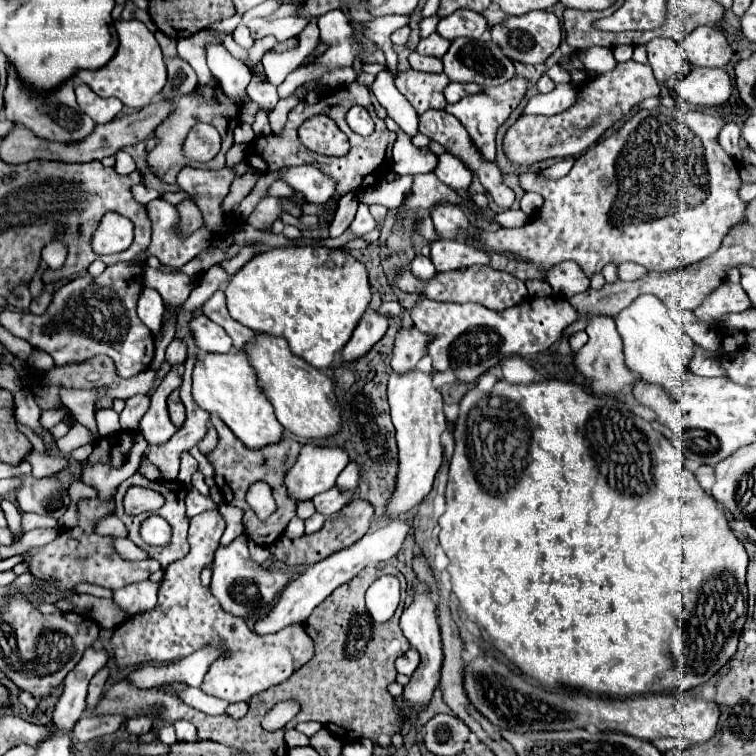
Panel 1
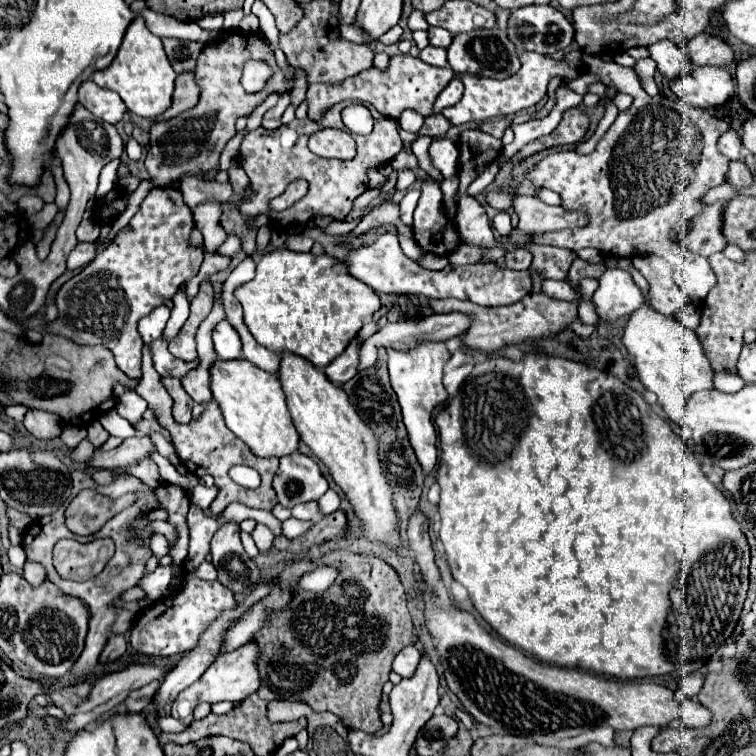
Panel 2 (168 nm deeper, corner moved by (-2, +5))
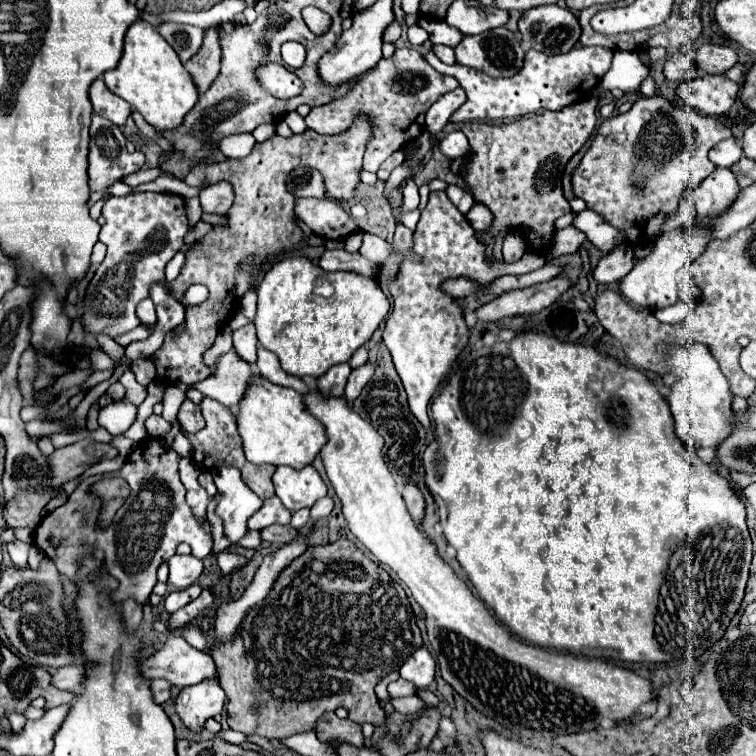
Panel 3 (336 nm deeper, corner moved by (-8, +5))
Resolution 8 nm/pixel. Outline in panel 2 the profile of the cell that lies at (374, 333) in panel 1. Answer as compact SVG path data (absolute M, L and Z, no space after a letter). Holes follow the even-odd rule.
M353 338L351 344L345 348L345 352L325 368L327 378L335 384L345 384L345 380L351 380L359 368L359 350L361 350L361 342Z

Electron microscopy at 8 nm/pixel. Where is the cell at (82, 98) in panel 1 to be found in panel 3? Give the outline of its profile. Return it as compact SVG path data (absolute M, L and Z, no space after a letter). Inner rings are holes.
M97 78L91 84L89 90L91 96L91 104L93 104L93 112L111 120L115 126L123 126L125 120L131 116L131 106L127 102L123 102L119 96L115 96L103 82L103 78Z

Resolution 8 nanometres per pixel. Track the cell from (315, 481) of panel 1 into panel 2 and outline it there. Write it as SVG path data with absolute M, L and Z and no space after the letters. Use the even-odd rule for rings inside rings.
M293 452L281 458L273 488L277 492L279 504L285 508L293 508L301 502L319 500L319 496L327 492L329 484L315 458L309 458L301 452Z

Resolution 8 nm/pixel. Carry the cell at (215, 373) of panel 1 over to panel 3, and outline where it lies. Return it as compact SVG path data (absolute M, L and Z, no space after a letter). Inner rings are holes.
M255 376L247 396L239 402L237 410L239 434L243 438L245 458L253 464L273 464L273 466L291 466L295 470L313 464L321 448L327 444L327 434L323 424L311 416L305 408L305 400L293 388L271 384L269 380Z

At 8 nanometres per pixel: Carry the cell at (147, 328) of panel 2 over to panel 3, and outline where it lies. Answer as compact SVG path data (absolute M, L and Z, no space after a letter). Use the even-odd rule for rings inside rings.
M145 298L145 300L139 302L139 306L137 306L137 316L139 316L139 320L141 320L143 324L151 324L151 326L153 326L153 324L157 322L155 306L153 306L151 298Z

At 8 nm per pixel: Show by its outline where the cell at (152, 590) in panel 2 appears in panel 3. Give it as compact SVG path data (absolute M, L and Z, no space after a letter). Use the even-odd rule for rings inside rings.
M175 554L169 560L169 586L177 590L191 586L193 582L197 582L203 568L203 560L195 558L193 554Z

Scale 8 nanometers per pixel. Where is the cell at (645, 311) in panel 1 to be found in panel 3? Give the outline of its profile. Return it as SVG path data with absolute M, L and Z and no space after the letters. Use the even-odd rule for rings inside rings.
M689 344L689 346L669 346L671 356L667 360L669 364L669 388L671 394L667 398L671 414L675 418L677 434L683 442L689 444L689 438L693 442L693 450L697 448L717 448L725 438L731 436L731 400L733 394L729 390L729 382L719 372L719 364L715 364L715 358L711 352L707 352L707 346L703 344Z

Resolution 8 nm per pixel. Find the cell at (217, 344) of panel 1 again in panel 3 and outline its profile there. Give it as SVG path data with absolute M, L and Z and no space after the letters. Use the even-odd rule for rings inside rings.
M247 324L239 330L233 332L233 346L243 356L243 360L251 360L255 364L257 360L257 336L255 336L255 326Z

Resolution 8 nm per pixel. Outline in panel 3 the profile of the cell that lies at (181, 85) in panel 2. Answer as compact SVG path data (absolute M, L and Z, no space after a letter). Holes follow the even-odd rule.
M211 26L205 30L203 46L189 62L185 62L185 68L191 72L199 88L199 94L203 94L211 86L211 82L217 78L219 68L221 68L221 44L219 44L217 26Z

